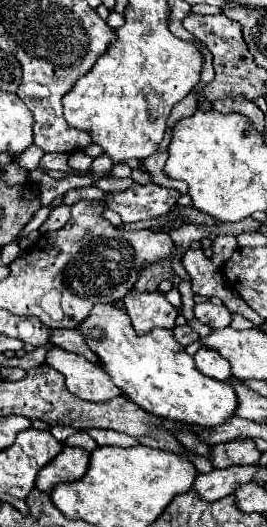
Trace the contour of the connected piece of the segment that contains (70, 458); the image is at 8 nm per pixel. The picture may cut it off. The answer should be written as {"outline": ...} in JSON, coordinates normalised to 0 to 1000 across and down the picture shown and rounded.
{"outline":[[[236,846],[236,858],[146,896],[131,926],[191,937],[199,926],[221,922],[228,915],[281,915],[311,907],[311,899],[326,896],[326,880],[333,858],[318,858],[311,850]]]}

